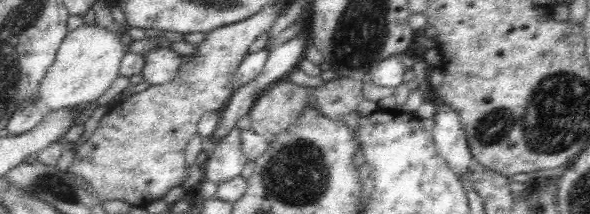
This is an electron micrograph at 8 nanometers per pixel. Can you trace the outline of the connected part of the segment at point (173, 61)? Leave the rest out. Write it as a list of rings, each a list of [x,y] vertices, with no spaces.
[[[160,47],[144,56],[146,56],[146,65],[144,65],[142,74],[145,81],[151,83],[152,86],[174,81],[186,58],[172,48],[162,49]]]

